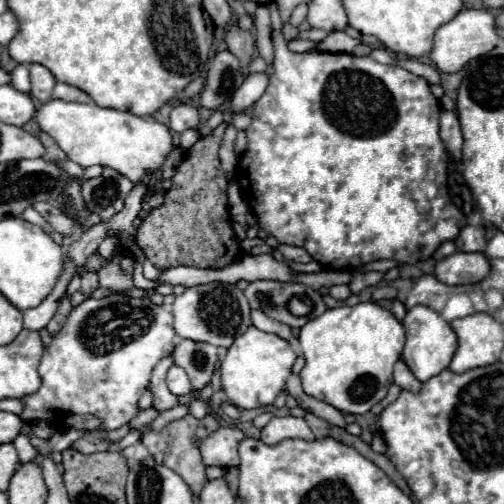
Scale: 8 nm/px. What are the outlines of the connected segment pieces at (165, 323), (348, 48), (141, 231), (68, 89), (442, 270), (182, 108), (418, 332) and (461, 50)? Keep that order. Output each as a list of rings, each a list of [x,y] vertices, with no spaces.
[[[110,295],[110,297],[104,297],[104,299],[86,299],[84,303],[80,303],[78,307],[72,309],[72,313],[68,315],[66,319],[66,325],[62,327],[62,331],[52,339],[52,343],[44,349],[44,355],[42,355],[42,361],[40,361],[40,367],[38,367],[38,373],[42,377],[42,387],[38,393],[30,395],[30,397],[24,397],[24,413],[22,413],[22,419],[26,421],[36,421],[36,419],[48,419],[54,423],[56,429],[68,429],[68,427],[74,427],[74,429],[86,429],[86,431],[94,431],[94,429],[118,429],[122,425],[126,425],[132,417],[138,415],[138,399],[140,395],[146,391],[148,387],[148,381],[150,381],[150,373],[152,369],[158,365],[160,359],[164,359],[166,355],[172,353],[174,349],[174,337],[176,337],[176,331],[172,327],[172,313],[168,311],[166,305],[156,305],[152,303],[150,299],[132,299],[132,297],[122,297],[122,295]]]
[[[332,31],[320,45],[320,51],[330,51],[330,53],[352,53],[352,49],[360,43],[360,39],[354,39],[346,35],[344,31]]]
[[[220,123],[210,135],[200,137],[196,145],[190,147],[184,163],[172,177],[172,187],[168,189],[164,203],[152,209],[136,231],[136,241],[144,249],[148,261],[162,271],[178,265],[222,269],[242,257],[240,241],[236,239],[228,217],[226,187],[220,187],[222,169],[218,147],[226,127],[226,123]]]
[[[56,83],[56,89],[52,91],[52,99],[76,101],[76,103],[90,103],[90,101],[92,101],[84,91],[80,91],[78,87],[66,85],[66,83]]]
[[[452,253],[436,261],[434,275],[446,285],[466,285],[482,281],[490,271],[490,263],[482,253]]]
[[[188,103],[176,105],[170,113],[170,129],[176,131],[176,133],[182,133],[186,129],[196,129],[198,123],[200,123],[198,109],[188,105]]]
[[[416,305],[416,307],[408,309],[406,317],[402,319],[402,325],[406,329],[406,345],[404,345],[402,359],[406,361],[406,365],[410,367],[410,371],[414,373],[414,377],[418,381],[424,383],[450,365],[450,361],[456,353],[456,347],[458,347],[458,339],[456,339],[456,333],[452,331],[450,323],[444,321],[438,311],[434,311],[428,305]]]
[[[462,9],[452,21],[444,23],[434,37],[434,49],[430,53],[432,61],[442,73],[456,73],[468,61],[492,51],[500,43],[496,33],[496,17],[488,9]]]

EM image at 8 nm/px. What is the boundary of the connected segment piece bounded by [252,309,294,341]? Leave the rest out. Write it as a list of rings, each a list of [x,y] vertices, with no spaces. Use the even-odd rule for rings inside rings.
[[[252,309],[252,325],[262,329],[262,331],[266,331],[266,333],[276,333],[276,335],[280,335],[286,341],[294,341],[288,325],[284,325],[280,321],[272,321],[266,313],[260,313],[258,309]]]

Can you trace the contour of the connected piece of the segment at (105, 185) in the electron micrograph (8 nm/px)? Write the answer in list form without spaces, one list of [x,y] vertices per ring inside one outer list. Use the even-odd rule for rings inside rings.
[[[94,177],[82,185],[82,197],[90,211],[98,213],[104,221],[124,207],[124,197],[134,185],[126,177],[104,179]]]

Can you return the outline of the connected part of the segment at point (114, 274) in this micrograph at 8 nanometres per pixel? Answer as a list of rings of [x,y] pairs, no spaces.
[[[116,255],[112,261],[108,261],[106,267],[102,267],[98,271],[100,277],[100,287],[106,287],[114,293],[124,291],[124,289],[132,289],[132,261],[126,255]]]

